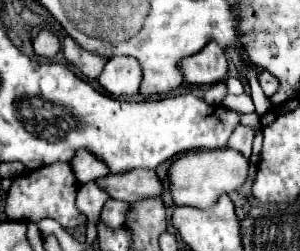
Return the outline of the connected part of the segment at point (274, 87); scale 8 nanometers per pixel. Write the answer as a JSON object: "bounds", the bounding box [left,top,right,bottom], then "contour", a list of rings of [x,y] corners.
{"bounds":[259,72,279,96],"contour":[[[259,72],[259,84],[261,84],[261,88],[263,88],[263,92],[267,94],[267,96],[273,96],[277,90],[279,90],[279,82],[277,82],[277,78],[273,76],[273,74],[269,74],[269,72]]]}

